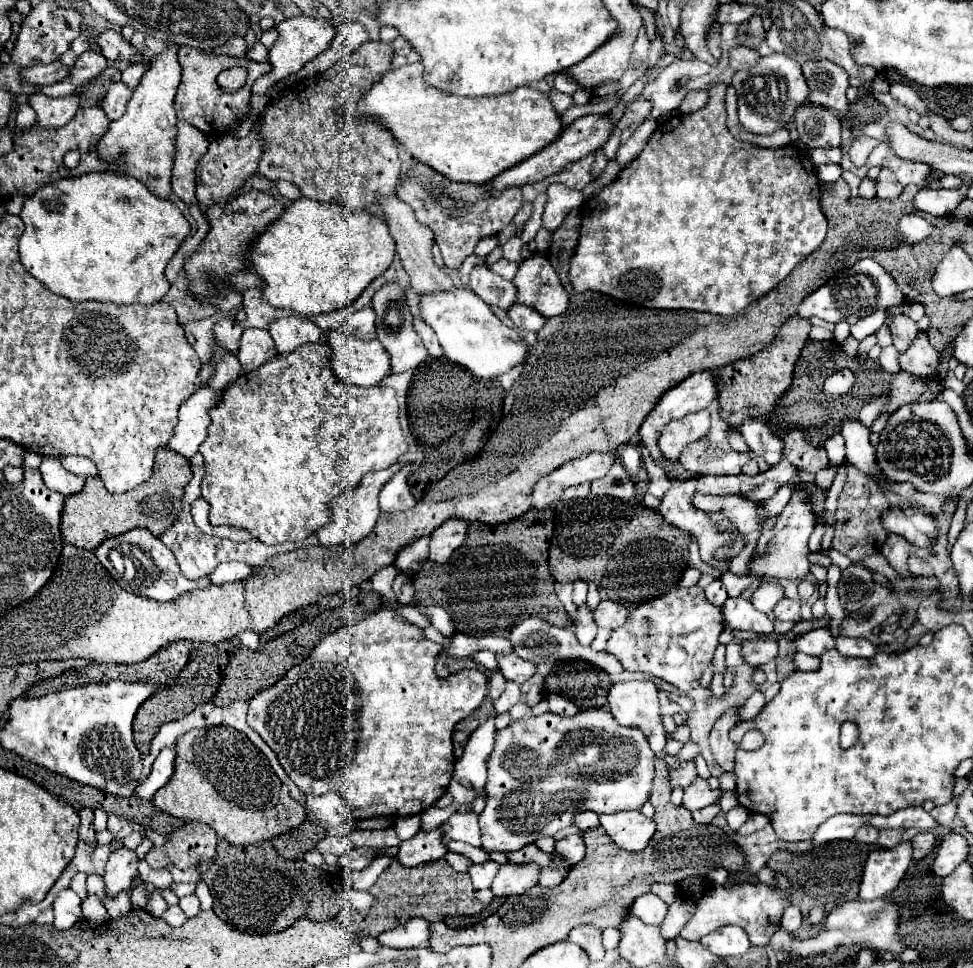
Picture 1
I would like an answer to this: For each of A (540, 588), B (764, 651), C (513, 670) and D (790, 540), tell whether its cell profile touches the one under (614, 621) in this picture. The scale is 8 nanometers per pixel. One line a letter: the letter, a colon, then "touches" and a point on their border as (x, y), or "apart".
A: apart
B: apart
C: apart
D: apart

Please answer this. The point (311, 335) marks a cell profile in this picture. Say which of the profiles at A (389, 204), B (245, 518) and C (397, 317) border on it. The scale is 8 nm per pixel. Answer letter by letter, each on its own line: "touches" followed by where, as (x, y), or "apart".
A: apart
B: touches (300, 345)
C: apart

